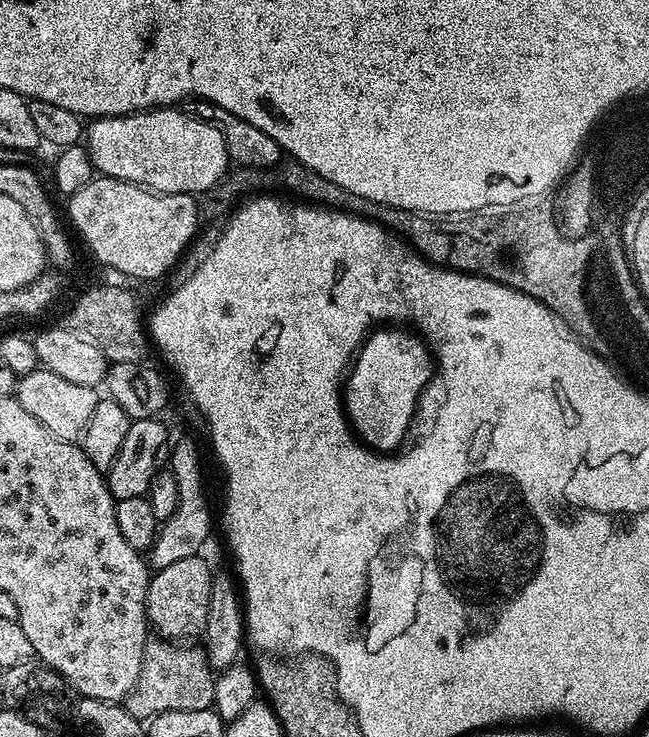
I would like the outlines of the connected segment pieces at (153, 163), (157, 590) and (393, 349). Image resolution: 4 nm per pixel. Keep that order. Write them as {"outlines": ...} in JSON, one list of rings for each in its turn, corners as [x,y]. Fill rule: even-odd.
{"outlines":[[[[161,106],[129,116],[93,119],[86,128],[86,147],[93,169],[101,176],[138,184],[157,194],[203,194],[219,184],[230,168],[222,134],[191,111],[180,110],[176,106]]],[[[203,555],[182,558],[178,562],[173,562],[171,566],[159,569],[148,581],[148,597],[146,606],[148,607],[148,622],[154,629],[157,637],[173,642],[191,641],[191,636],[199,637],[206,626],[206,614],[210,610],[210,590],[212,589],[213,569],[208,569],[208,564],[204,561]]],[[[399,327],[373,331],[365,339],[342,388],[344,415],[352,431],[373,452],[381,454],[395,453],[405,443],[404,435],[412,424],[420,391],[434,376],[434,360],[428,345],[419,335],[399,332],[396,328]]]]}

